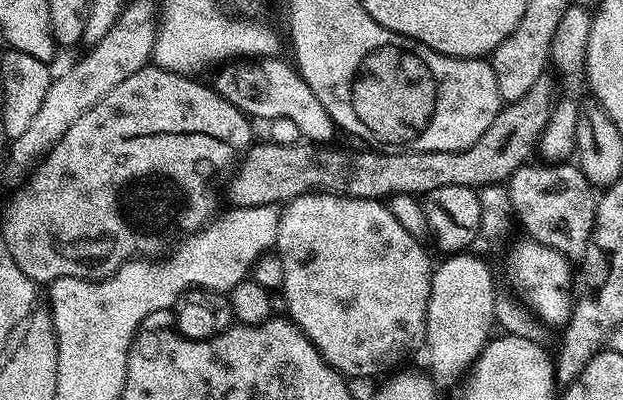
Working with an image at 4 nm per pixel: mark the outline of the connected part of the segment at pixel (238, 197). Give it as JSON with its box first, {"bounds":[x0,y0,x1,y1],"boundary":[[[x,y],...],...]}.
{"bounds":[226,72,556,208],"boundary":[[[548,72],[543,73],[532,86],[528,86],[528,94],[524,98],[509,101],[492,118],[492,126],[472,142],[463,152],[452,150],[416,150],[415,152],[388,152],[385,150],[362,150],[366,152],[345,152],[342,148],[316,144],[313,142],[299,142],[297,144],[263,144],[255,143],[245,149],[242,161],[239,159],[238,173],[226,184],[226,196],[235,208],[248,206],[285,205],[287,202],[302,196],[306,192],[337,192],[339,196],[355,196],[365,200],[382,200],[392,196],[425,197],[432,190],[440,190],[440,186],[464,186],[465,188],[480,189],[489,184],[506,184],[510,175],[535,155],[538,139],[542,136],[544,126],[552,114],[556,103],[554,96],[555,77]]]}

